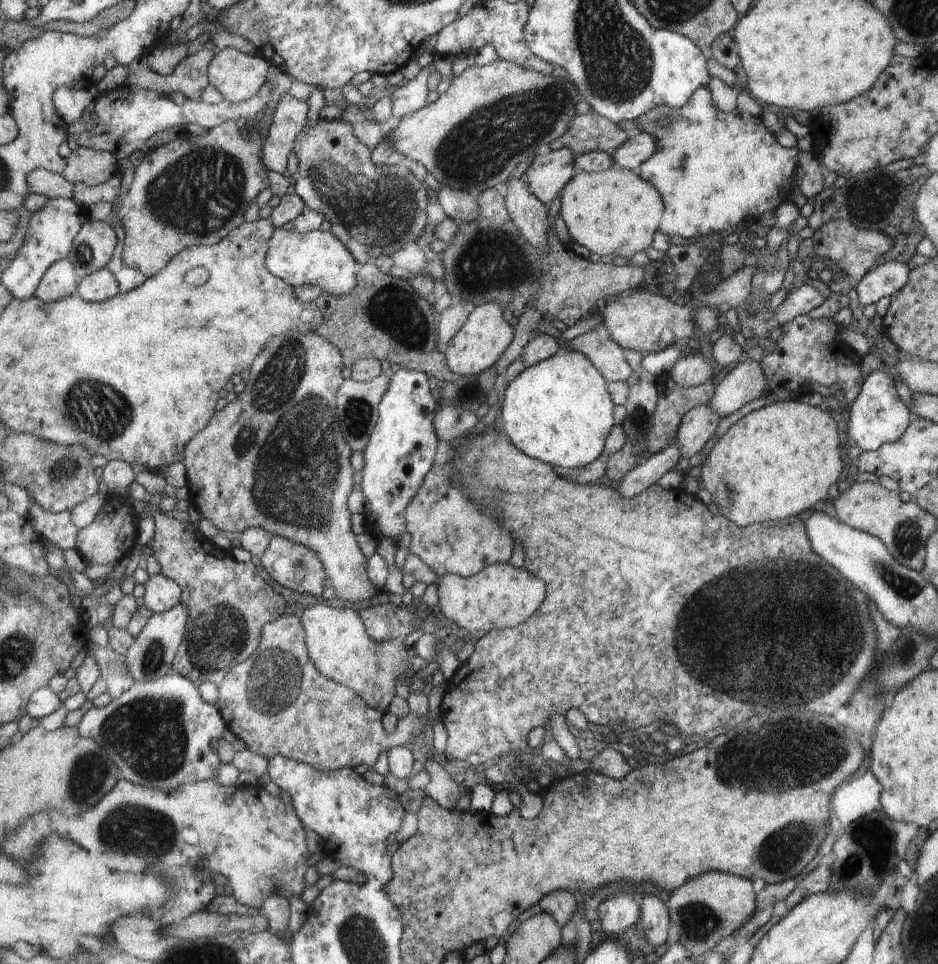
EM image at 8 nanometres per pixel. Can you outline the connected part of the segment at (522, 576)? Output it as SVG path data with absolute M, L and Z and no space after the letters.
M495 563L480 570L479 574L462 577L458 574L447 573L439 578L438 602L442 614L454 622L454 626L469 630L478 636L480 633L490 633L492 629L509 629L526 622L538 606L544 602L544 582L536 575L530 574L526 568L516 568L510 563Z

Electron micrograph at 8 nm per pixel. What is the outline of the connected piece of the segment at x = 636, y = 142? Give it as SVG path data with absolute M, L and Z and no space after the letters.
M640 132L638 136L630 135L611 157L614 165L632 171L654 152L656 152L656 138L650 133Z

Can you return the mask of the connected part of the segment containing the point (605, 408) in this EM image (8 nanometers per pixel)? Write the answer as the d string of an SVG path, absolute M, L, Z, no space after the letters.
M561 350L555 356L518 374L506 388L502 402L503 430L511 443L530 458L550 464L553 468L580 469L602 456L612 422L612 398L606 390L603 374L580 352Z

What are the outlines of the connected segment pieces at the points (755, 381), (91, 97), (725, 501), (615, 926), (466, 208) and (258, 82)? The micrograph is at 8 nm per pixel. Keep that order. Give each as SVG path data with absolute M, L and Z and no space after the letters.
M745 358L738 366L728 369L717 380L715 397L708 402L720 418L735 413L766 393L766 378L760 362Z
M92 85L84 90L60 86L55 100L59 114L68 124L72 124L82 120L82 116L87 113L86 108L92 108L100 96L102 95L98 86Z
M796 398L770 403L738 420L719 438L702 464L701 481L704 489L712 495L712 502L718 507L719 514L738 527L782 518L788 520L826 499L826 492L842 472L842 456L838 448L838 424L834 422L834 417L830 418L830 413L816 408L816 403L811 406Z
M628 892L604 900L597 910L602 930L609 939L618 938L626 928L637 926L641 917L641 909Z
M443 185L438 192L434 193L434 198L452 220L460 222L478 218L477 200L464 190L456 190L456 188Z
M236 48L218 50L208 70L210 84L231 102L245 102L259 93L270 64L260 55L248 56Z

